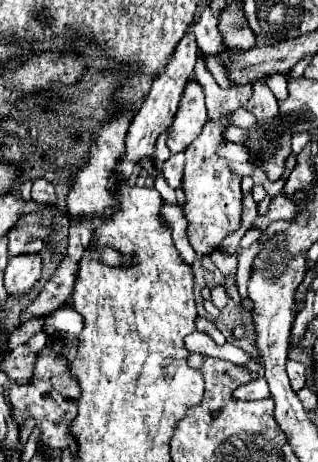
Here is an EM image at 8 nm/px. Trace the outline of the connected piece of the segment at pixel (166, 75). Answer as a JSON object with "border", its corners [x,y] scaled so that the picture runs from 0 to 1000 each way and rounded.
{"border":[[[604,69],[582,74],[557,97],[522,149],[487,169],[459,219],[447,223],[434,249],[415,258],[415,266],[403,275],[403,288],[396,288],[396,327],[377,340],[377,353],[365,353],[365,366],[358,366],[352,387],[340,396],[346,413],[365,413],[377,405],[377,396],[390,396],[415,379],[415,366],[421,366],[421,357],[440,344],[459,340],[459,344],[484,348],[491,301],[541,271],[541,258],[547,258],[547,249],[560,240],[560,223],[566,223],[566,210],[572,210],[579,197],[579,184],[591,180],[594,169],[607,162],[619,110],[623,102],[610,74]]]}

